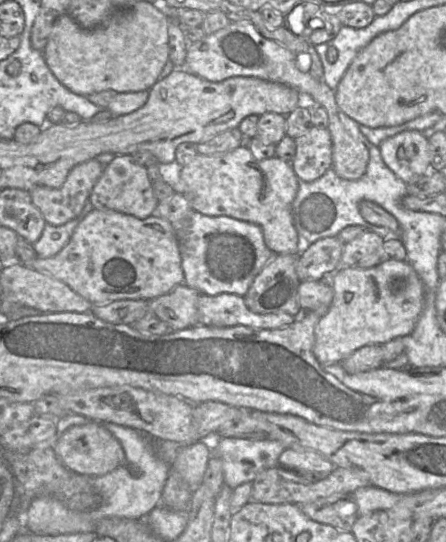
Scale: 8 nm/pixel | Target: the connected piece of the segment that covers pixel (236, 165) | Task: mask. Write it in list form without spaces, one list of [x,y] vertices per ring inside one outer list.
[[[248,147],[213,155],[198,153],[182,166],[179,181],[172,188],[183,194],[192,209],[207,216],[228,216],[258,225],[266,246],[275,254],[298,255],[302,241],[296,230],[292,204],[299,179],[289,162],[273,156],[258,160]]]

